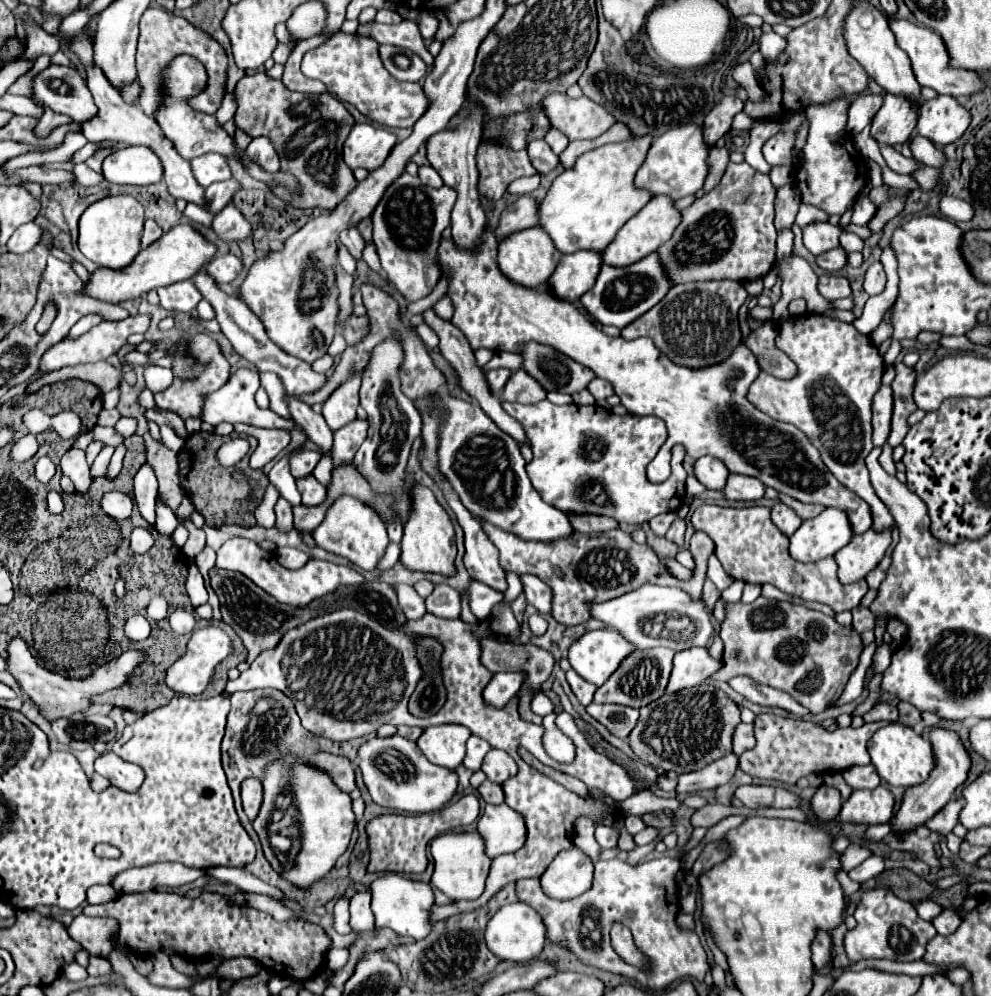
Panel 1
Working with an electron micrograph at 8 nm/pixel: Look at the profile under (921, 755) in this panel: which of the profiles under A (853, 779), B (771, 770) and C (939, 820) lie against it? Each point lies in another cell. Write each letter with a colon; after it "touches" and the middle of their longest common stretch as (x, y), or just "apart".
A: touches (876, 771)
B: touches (870, 738)
C: apart

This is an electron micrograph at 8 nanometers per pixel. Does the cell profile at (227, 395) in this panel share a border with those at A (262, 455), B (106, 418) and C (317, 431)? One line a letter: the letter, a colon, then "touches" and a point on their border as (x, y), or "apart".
A: touches (262, 426)
B: apart
C: touches (294, 422)

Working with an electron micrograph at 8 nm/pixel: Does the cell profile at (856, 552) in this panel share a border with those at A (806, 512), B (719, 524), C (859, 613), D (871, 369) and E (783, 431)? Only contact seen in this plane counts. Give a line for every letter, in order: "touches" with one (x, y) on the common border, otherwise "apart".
A: apart
B: touches (839, 577)
C: apart
D: touches (881, 529)
E: touches (862, 532)

